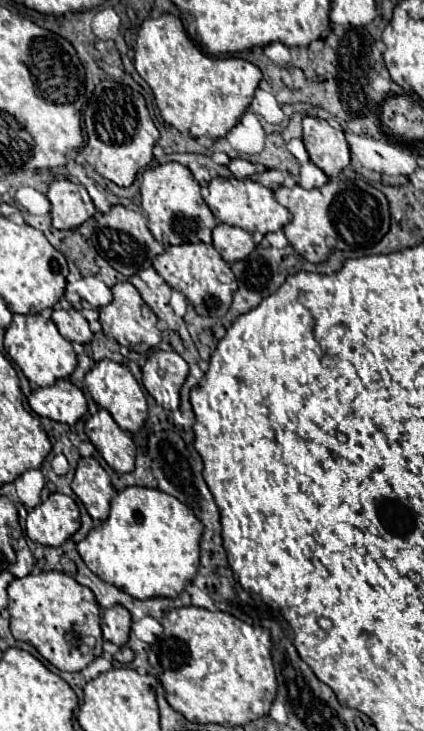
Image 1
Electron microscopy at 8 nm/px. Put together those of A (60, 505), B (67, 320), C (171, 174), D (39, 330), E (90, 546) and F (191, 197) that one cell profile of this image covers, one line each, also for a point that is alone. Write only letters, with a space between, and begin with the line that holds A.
A
B
C F
D
E

